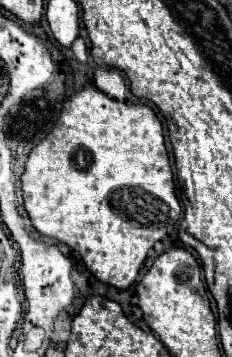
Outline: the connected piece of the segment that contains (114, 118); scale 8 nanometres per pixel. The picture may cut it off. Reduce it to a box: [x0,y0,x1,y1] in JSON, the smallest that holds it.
[22,86,182,290]

